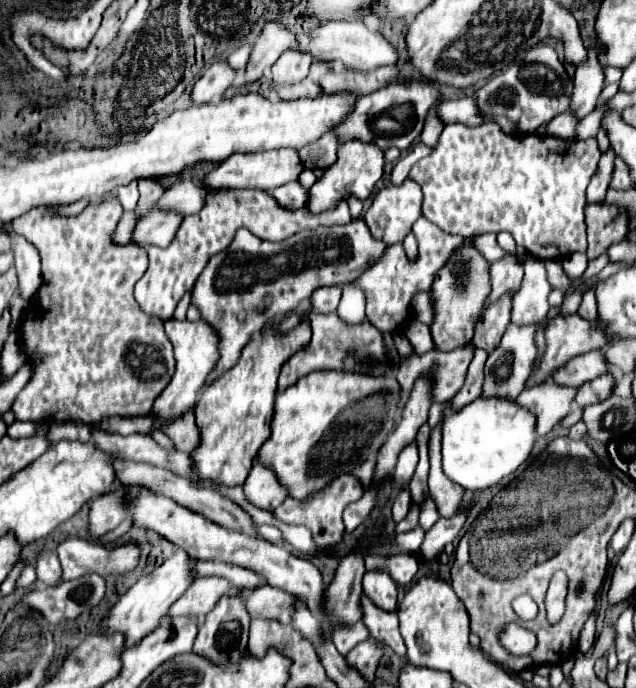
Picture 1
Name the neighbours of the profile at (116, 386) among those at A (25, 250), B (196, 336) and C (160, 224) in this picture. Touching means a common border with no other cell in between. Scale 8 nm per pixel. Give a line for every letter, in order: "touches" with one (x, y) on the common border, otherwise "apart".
A: touches (38, 255)
B: touches (175, 364)
C: touches (138, 245)

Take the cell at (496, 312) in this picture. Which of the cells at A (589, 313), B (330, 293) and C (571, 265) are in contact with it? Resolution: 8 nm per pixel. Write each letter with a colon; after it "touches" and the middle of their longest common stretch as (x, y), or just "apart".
A: apart
B: apart
C: apart

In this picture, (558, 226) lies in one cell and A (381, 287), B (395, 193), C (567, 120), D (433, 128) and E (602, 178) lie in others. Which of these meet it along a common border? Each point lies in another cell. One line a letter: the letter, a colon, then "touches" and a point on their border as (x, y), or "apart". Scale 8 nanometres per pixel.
A: touches (441, 229)
B: touches (422, 193)
C: touches (560, 137)
D: touches (440, 136)
E: touches (591, 177)

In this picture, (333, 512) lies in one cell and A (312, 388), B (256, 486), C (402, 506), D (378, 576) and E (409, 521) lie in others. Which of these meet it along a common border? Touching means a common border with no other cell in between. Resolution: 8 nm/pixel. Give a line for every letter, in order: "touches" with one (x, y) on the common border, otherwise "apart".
A: touches (321, 489)
B: touches (281, 503)
C: apart
D: apart
E: apart

